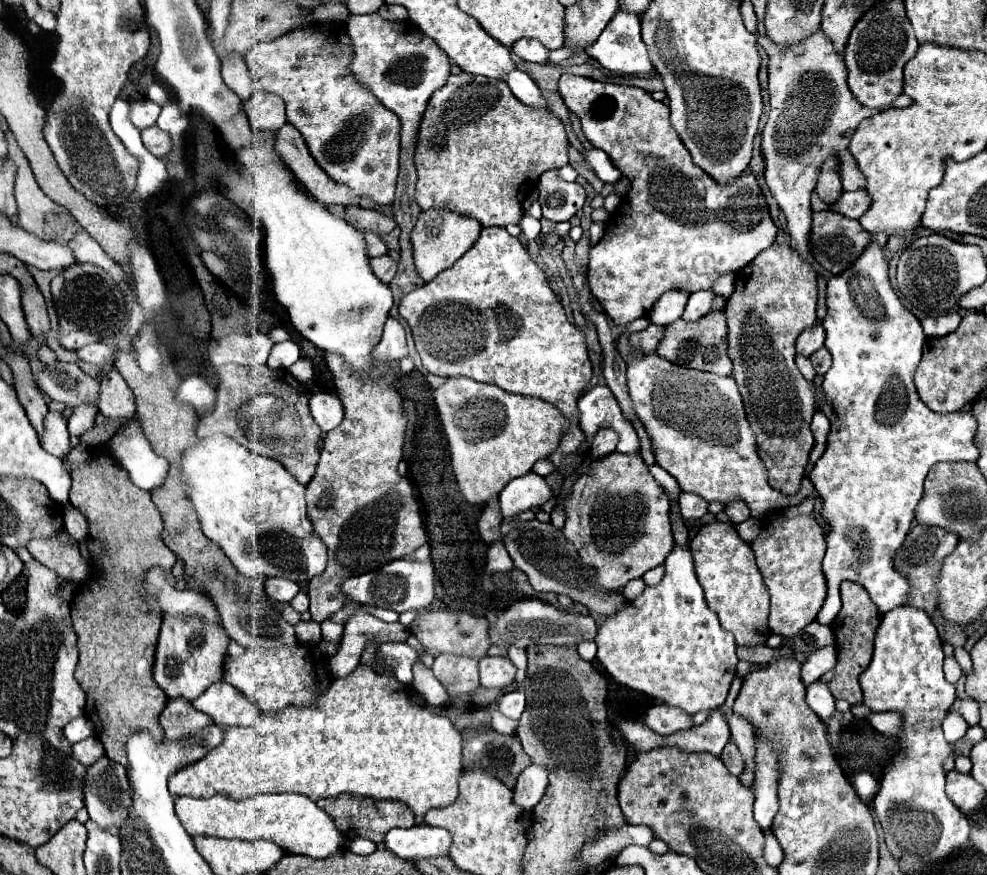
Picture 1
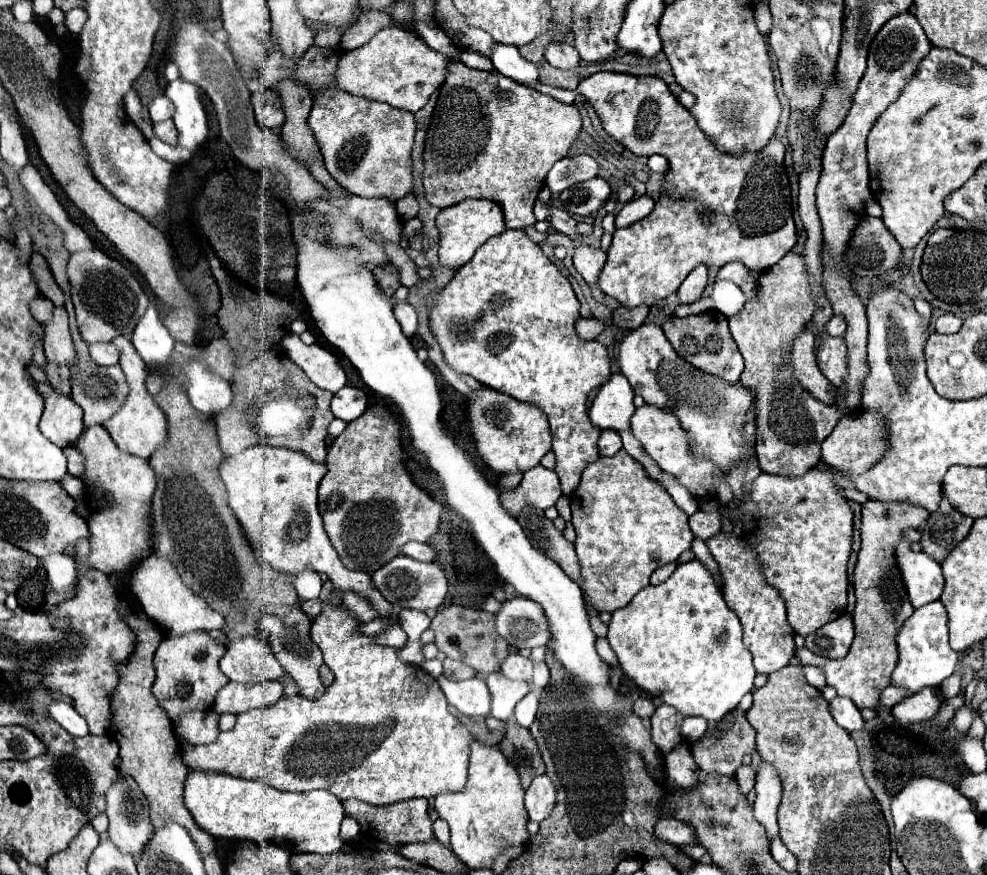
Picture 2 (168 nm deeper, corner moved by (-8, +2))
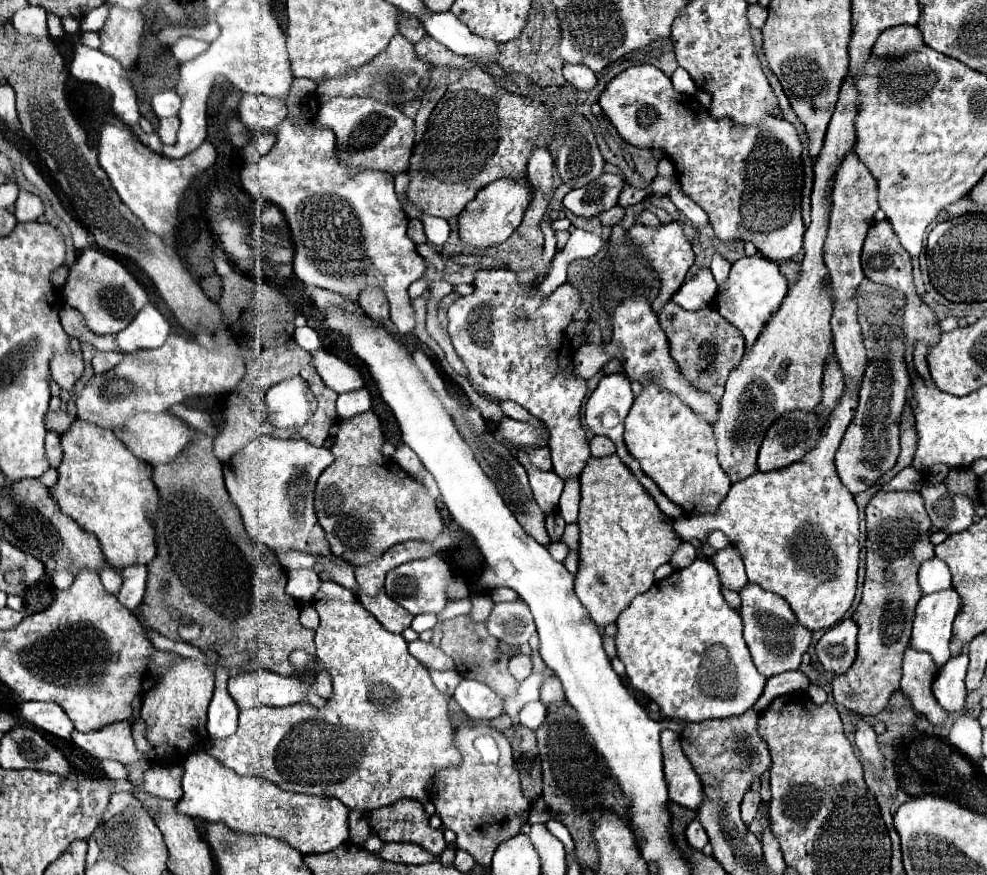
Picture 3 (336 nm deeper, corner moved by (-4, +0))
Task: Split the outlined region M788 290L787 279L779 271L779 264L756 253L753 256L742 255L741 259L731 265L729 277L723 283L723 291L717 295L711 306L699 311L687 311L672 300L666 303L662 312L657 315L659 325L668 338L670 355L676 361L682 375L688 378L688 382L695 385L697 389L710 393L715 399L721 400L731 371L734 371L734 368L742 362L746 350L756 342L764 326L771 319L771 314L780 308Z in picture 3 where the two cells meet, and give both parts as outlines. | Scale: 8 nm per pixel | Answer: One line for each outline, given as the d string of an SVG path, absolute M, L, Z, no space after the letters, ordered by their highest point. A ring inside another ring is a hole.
M759 253L753 256L742 255L741 259L731 265L729 277L723 283L723 291L713 300L712 305L724 319L742 332L748 350L768 324L771 314L780 308L788 290L787 279L779 271L778 263L769 261Z
M670 300L661 311L657 315L659 325L666 333L670 355L676 361L682 375L697 389L706 391L715 399L721 400L726 380L731 375L731 371L742 362L746 352L742 332L724 319L713 305L699 311L687 311Z

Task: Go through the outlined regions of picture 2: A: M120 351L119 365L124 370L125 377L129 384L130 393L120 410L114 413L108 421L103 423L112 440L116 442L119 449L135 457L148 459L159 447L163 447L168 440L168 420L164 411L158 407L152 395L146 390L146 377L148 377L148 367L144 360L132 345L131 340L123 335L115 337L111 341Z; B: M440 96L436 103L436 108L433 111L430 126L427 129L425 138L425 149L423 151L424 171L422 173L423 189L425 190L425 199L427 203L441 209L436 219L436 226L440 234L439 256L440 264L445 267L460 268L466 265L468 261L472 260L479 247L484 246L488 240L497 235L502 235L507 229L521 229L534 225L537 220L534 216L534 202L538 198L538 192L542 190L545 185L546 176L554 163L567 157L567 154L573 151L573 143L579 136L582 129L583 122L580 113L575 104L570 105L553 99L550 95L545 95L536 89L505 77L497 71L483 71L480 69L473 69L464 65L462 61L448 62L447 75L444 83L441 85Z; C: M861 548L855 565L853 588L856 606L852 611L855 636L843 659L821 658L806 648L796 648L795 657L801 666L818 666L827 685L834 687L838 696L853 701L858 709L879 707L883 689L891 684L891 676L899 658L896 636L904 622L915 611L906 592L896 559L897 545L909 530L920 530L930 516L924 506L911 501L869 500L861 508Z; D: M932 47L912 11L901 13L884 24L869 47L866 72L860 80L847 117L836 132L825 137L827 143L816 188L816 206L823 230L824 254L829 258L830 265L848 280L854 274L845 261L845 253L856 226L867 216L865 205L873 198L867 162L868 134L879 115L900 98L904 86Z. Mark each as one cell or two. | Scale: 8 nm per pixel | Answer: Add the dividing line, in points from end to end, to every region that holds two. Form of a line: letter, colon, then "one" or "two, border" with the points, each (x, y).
A: one
B: two, border (441, 210), (464, 198), (487, 198), (495, 202), (503, 210), (504, 223), (507, 228)
C: one
D: one

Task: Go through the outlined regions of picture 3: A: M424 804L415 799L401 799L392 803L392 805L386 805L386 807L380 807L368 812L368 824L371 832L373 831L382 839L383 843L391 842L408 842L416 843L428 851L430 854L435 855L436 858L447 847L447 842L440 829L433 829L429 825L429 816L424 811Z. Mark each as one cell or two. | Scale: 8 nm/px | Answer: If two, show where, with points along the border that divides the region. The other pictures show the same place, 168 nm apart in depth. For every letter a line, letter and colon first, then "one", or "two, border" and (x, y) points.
A: one

